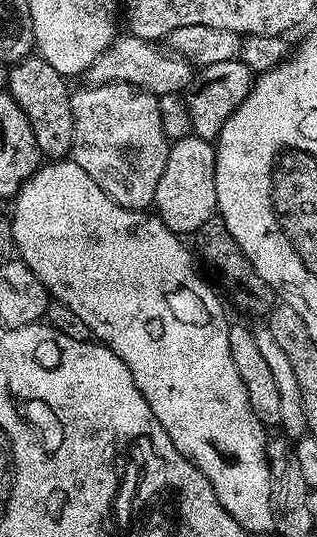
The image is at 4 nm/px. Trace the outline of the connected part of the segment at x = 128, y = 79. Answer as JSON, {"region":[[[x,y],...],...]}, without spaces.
{"region":[[[128,32],[118,33],[107,52],[103,52],[103,56],[99,56],[89,66],[88,81],[94,86],[102,86],[105,82],[126,82],[128,86],[136,86],[138,90],[145,90],[154,96],[181,94],[194,81],[194,67],[177,53],[165,48],[160,50],[157,46],[160,45],[148,38],[137,38]]]}

